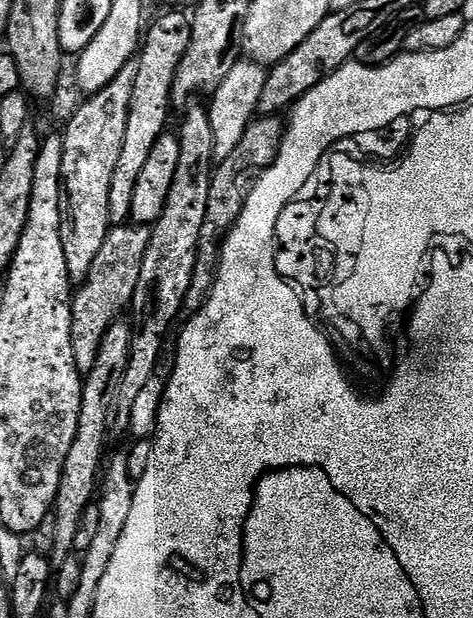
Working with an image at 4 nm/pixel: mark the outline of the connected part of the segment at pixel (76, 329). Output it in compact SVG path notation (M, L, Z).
M113 226L105 237L90 272L71 298L73 355L78 372L84 377L92 371L100 343L109 327L123 316L121 314L125 308L127 310L133 304L141 264L150 238L149 226Z

